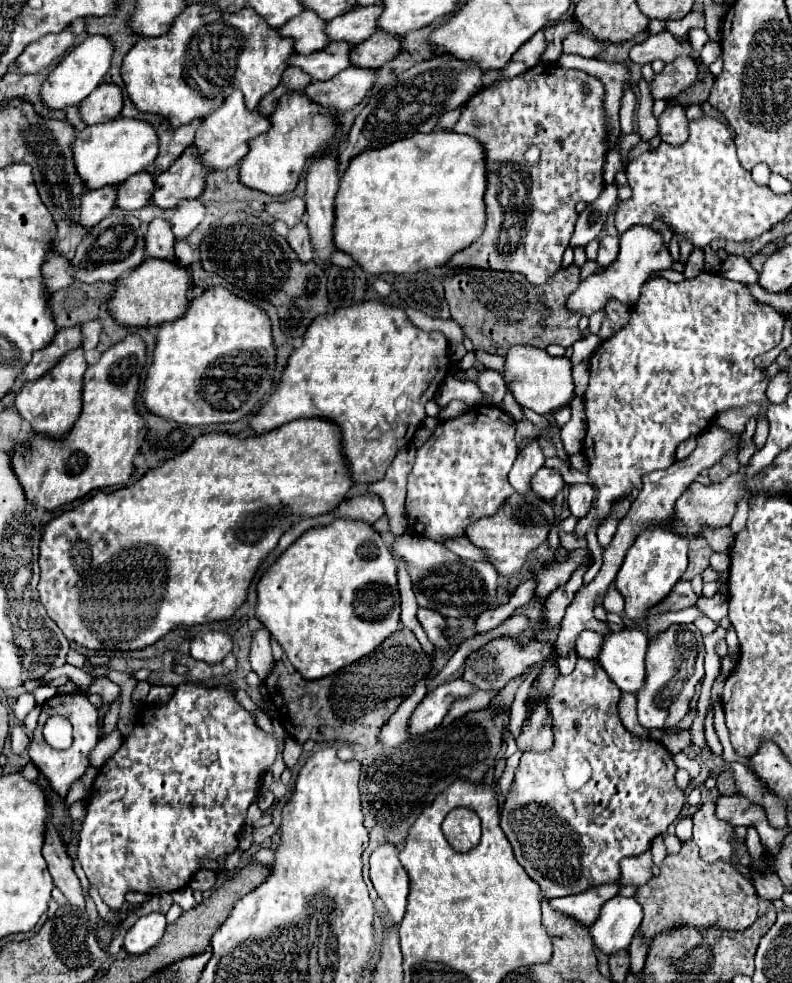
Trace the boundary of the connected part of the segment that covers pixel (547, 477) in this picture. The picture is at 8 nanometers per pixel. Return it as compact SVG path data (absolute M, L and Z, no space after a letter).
M539 468L539 472L531 478L531 490L537 494L537 496L543 496L543 500L551 502L551 498L563 490L565 484L563 484L563 478L559 476L557 470L553 468Z

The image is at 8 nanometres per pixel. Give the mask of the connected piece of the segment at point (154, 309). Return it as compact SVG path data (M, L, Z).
M145 258L139 268L115 282L115 294L107 300L111 318L119 326L159 326L185 314L191 278L187 268L179 268L167 260Z

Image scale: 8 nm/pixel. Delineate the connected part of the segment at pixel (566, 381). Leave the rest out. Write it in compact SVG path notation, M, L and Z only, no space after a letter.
M511 346L507 350L505 366L503 366L503 378L513 394L515 402L519 402L523 408L529 408L537 414L549 414L553 410L563 408L573 398L573 378L571 378L571 360L565 356L553 358L545 350L535 346Z

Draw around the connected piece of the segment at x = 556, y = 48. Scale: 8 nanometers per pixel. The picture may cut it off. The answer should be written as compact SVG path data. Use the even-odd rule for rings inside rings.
M575 20L571 22L557 22L547 26L545 30L545 38L547 38L547 50L541 58L541 62L557 62L557 58L561 56L561 42L569 32L579 32L579 26Z

